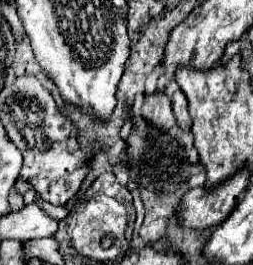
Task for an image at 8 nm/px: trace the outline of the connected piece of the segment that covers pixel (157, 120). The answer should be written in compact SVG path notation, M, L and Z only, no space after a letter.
M156 91L152 95L146 95L144 107L142 107L142 117L146 121L150 121L150 125L160 129L162 133L170 133L176 127L176 119L174 119L172 107L170 107L170 97L166 93Z

